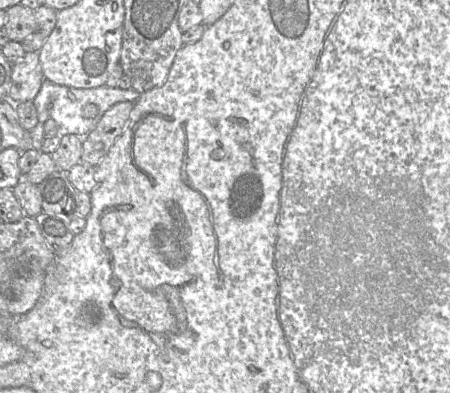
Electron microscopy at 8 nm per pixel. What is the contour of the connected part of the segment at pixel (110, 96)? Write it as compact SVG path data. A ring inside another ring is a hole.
M47 79L43 80L40 91L33 100L37 109L38 123L30 130L31 146L36 150L40 150L45 138L44 123L48 119L53 119L58 125L58 136L62 137L68 134L75 134L82 139L95 129L104 113L114 104L123 101L135 103L140 94L130 89L120 89L118 87L111 88L106 84L96 88L73 88L64 85L55 84ZM87 104L95 104L98 107L98 114L94 118L84 118L82 110Z

